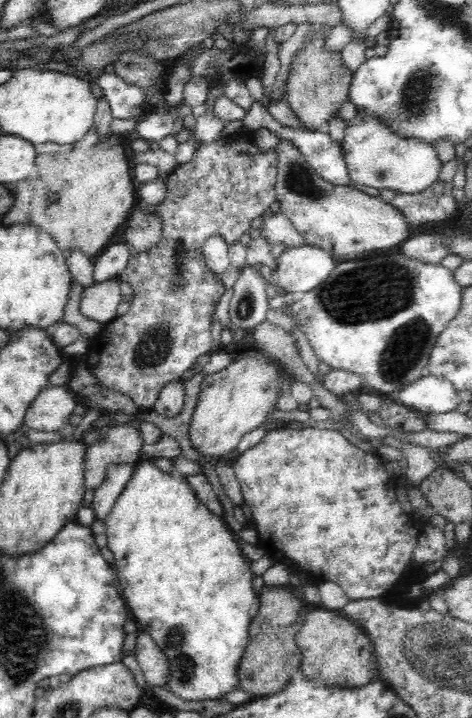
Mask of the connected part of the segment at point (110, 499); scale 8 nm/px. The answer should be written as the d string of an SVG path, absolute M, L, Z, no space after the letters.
M133 461L108 463L105 466L102 484L95 489L91 502L96 520L105 520L134 472L136 472L136 464Z

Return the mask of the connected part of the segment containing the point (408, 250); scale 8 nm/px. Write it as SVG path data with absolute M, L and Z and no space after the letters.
M420 235L419 237L412 237L401 244L400 252L411 260L424 262L428 265L438 264L442 262L445 256L448 256L443 242L440 237L434 237L434 235Z

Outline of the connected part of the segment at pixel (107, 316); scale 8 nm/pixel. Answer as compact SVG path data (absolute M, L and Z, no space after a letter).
M118 276L104 282L95 282L84 288L80 312L92 320L107 323L114 320L119 304L124 301L121 294L121 280Z

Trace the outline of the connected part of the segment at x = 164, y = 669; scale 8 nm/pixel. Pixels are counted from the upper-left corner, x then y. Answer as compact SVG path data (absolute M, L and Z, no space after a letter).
M139 630L136 647L133 650L139 662L145 682L148 686L160 686L164 688L168 676L170 676L170 665L166 654L155 644L155 641L146 631Z

